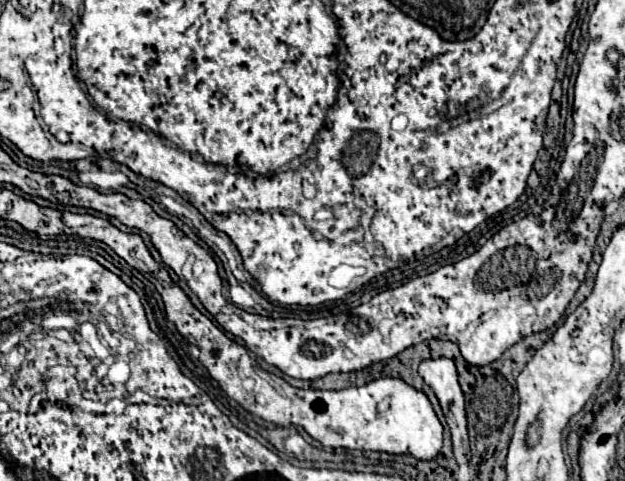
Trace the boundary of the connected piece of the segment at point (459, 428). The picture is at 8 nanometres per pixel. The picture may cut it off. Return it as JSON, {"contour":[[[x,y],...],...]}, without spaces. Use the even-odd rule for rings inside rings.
{"contour":[[[447,357],[427,359],[419,365],[419,375],[433,389],[435,397],[441,403],[443,415],[453,437],[453,453],[471,453],[465,415],[465,395],[457,381],[455,363]]]}

